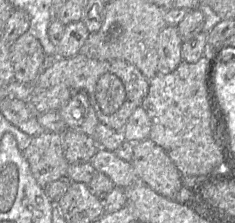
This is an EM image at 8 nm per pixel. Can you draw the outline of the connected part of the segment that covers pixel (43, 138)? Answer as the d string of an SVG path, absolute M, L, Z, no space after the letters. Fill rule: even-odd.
M43 131L32 137L23 155L43 189L51 182L67 177L69 163L64 156L63 134Z

